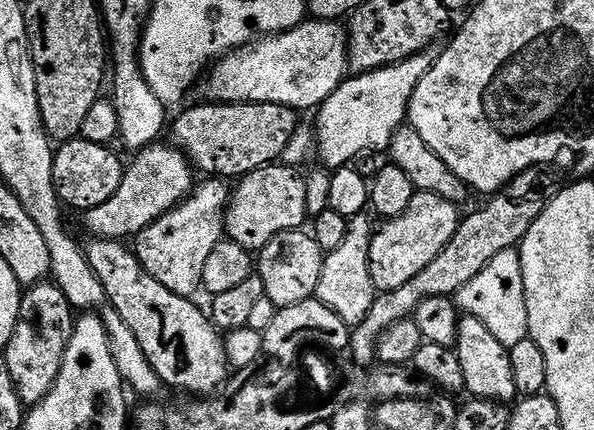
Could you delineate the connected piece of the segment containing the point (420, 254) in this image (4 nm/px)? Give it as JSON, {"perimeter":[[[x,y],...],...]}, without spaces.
{"perimeter":[[[415,190],[409,209],[398,218],[383,222],[383,227],[373,232],[370,265],[379,292],[398,290],[398,287],[416,277],[432,261],[436,261],[436,257],[440,257],[459,229],[458,206],[455,200],[445,199],[434,191]]]}

